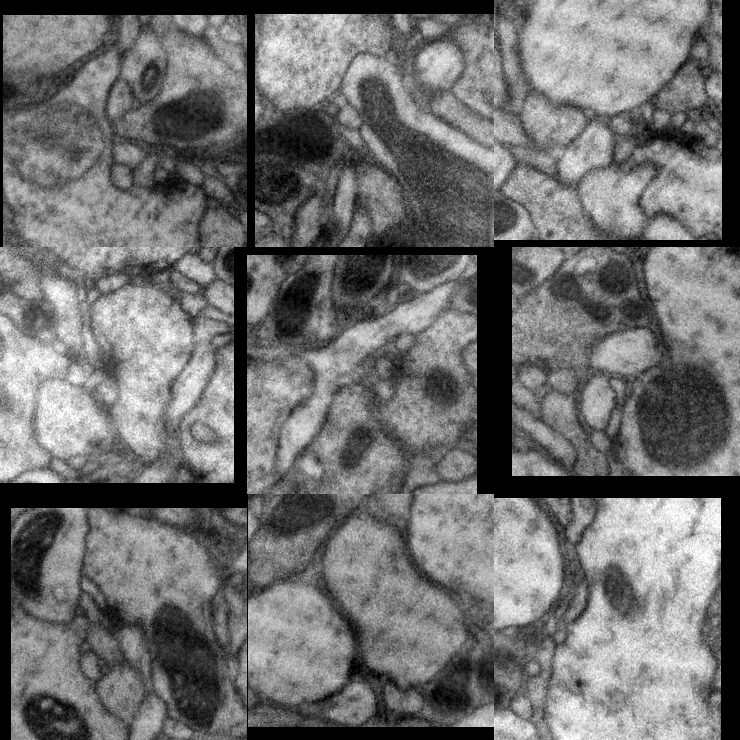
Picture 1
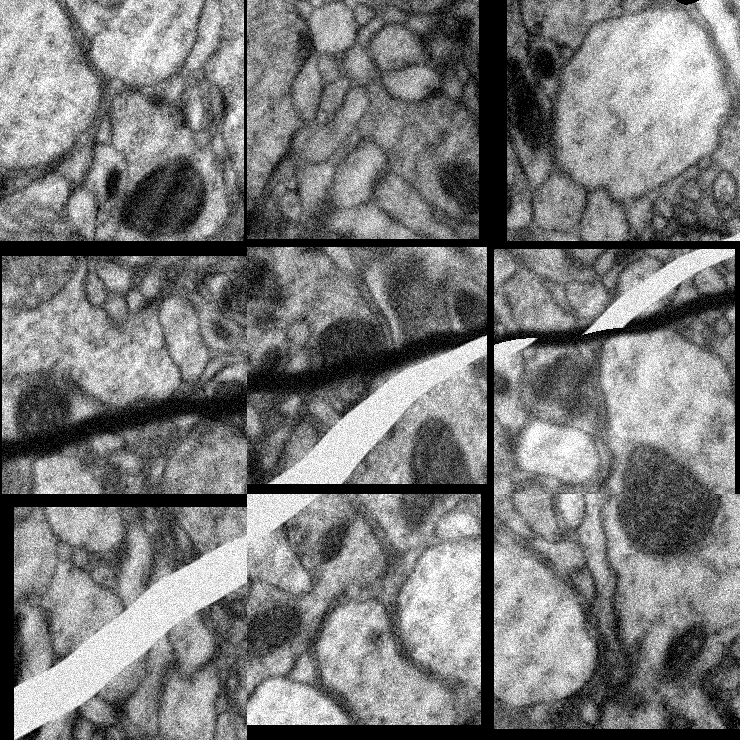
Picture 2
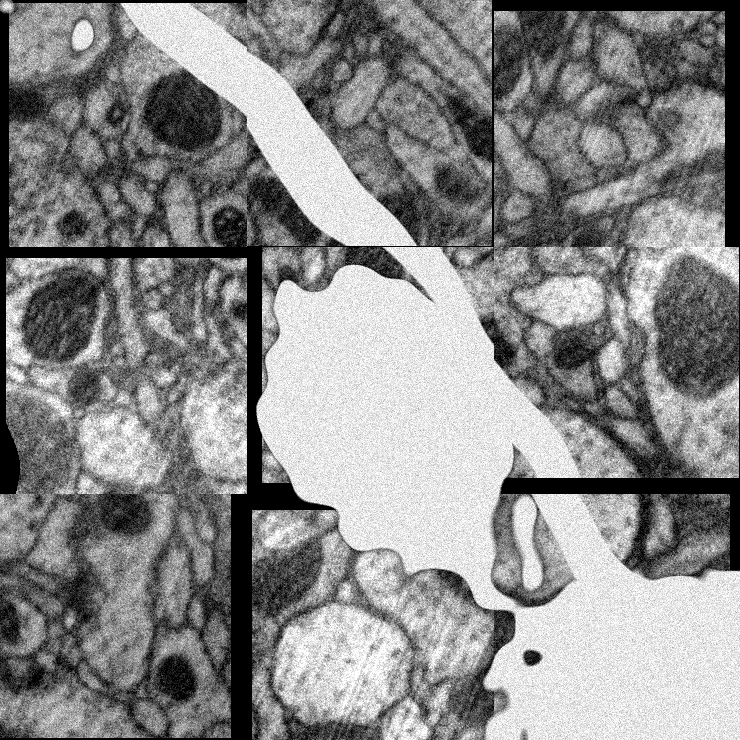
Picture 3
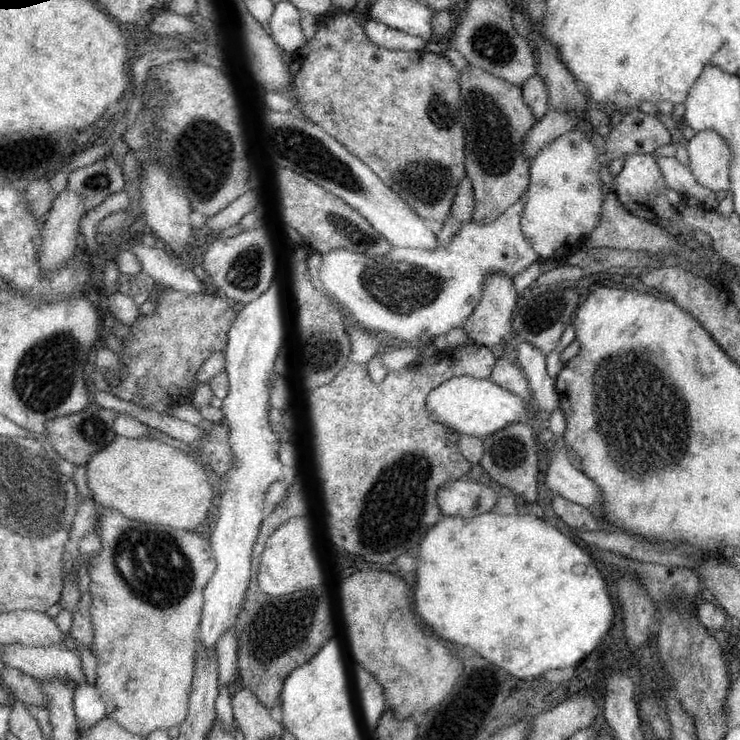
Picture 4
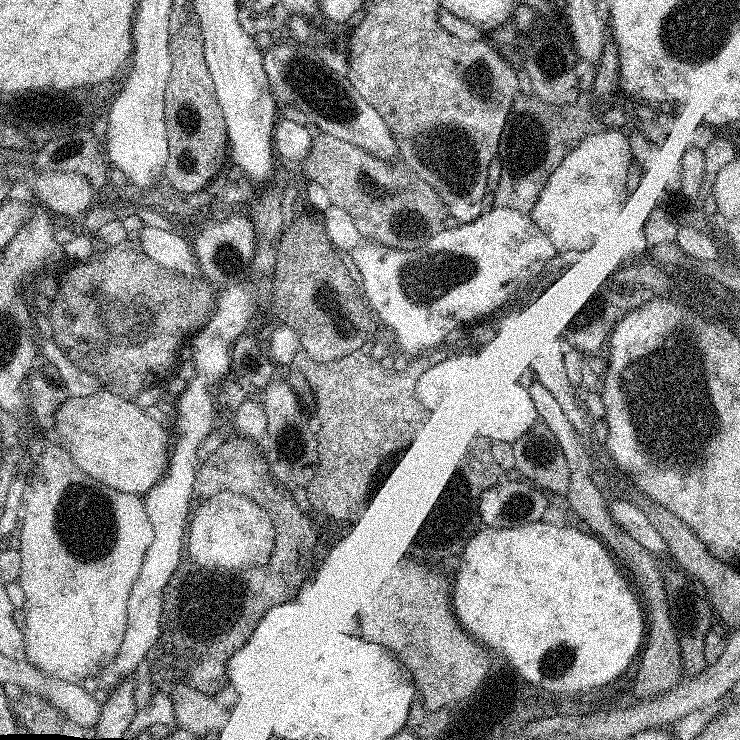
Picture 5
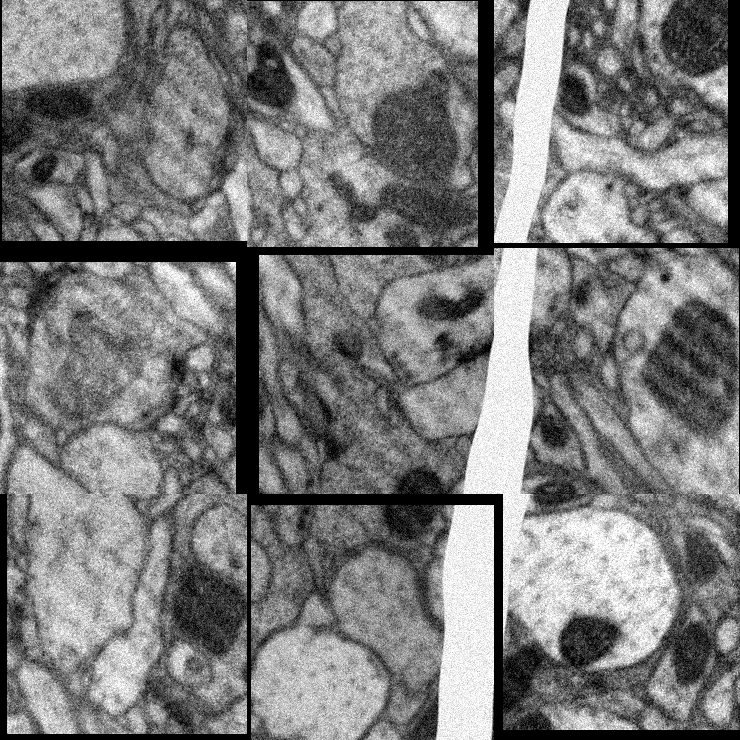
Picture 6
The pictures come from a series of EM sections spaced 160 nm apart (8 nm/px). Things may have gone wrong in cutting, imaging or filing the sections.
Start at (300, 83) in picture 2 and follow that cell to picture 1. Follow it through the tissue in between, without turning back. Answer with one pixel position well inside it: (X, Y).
(461, 192)

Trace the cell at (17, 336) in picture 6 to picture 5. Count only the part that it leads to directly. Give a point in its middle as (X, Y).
(79, 383)

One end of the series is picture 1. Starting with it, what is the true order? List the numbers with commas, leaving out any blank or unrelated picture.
1, 2, 3, 4, 5, 6

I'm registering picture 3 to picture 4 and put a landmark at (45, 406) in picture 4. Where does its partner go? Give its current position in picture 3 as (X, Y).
(54, 363)

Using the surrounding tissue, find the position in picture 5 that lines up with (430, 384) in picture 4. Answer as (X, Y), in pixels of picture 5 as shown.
(437, 364)

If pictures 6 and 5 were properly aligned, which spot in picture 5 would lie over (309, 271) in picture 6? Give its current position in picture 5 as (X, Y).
(309, 262)

